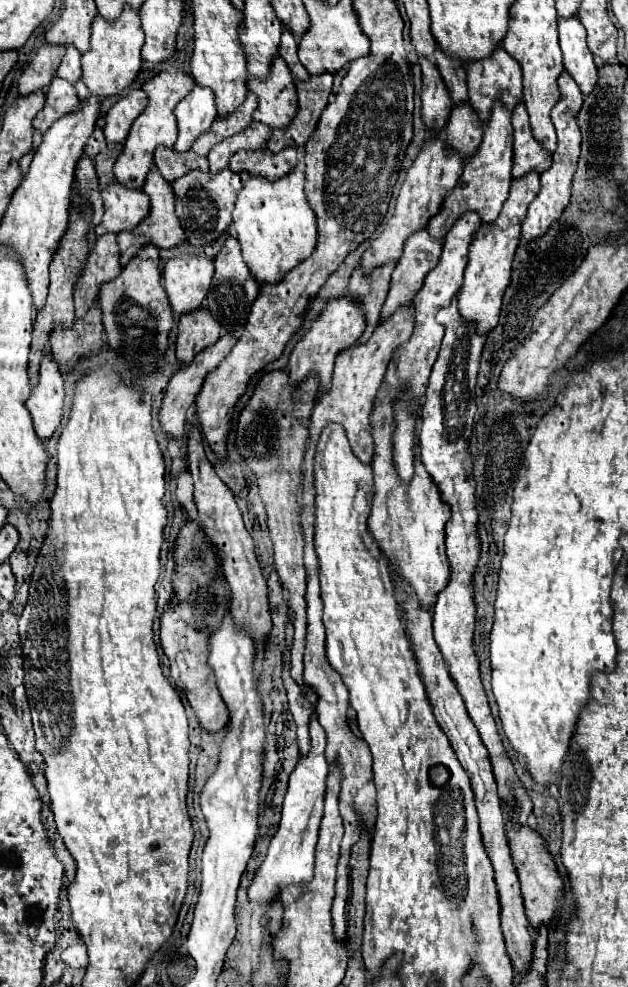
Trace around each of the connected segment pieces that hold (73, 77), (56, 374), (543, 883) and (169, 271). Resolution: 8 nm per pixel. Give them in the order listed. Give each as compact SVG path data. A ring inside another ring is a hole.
M66 46L66 56L56 72L60 78L66 78L68 82L76 84L76 80L80 78L82 70L80 70L80 54L78 50L74 50L74 46Z
M50 354L50 358L42 358L38 384L32 388L32 394L24 402L40 438L50 438L58 428L62 416L62 400L62 372Z
M510 826L506 828L508 838L510 838L510 850L512 850L512 860L514 860L514 868L518 872L520 878L520 886L522 886L522 896L524 896L524 906L526 906L526 916L530 918L532 926L540 926L542 922L550 922L556 908L558 908L558 900L562 896L562 878L556 872L556 866L552 862L552 856L546 850L546 844L542 842L542 838L538 836L536 830L532 828L520 828L520 826Z
M182 254L166 262L164 288L176 314L202 306L214 276L214 262L202 254Z

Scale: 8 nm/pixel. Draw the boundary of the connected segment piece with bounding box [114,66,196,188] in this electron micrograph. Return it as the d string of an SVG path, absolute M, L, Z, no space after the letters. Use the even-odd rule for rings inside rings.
M168 66L142 84L142 90L148 94L148 106L134 120L132 130L124 142L122 154L118 156L118 160L114 164L114 176L120 184L124 184L128 188L140 188L152 168L152 158L154 158L156 146L174 146L178 130L176 130L176 116L172 114L172 110L194 86L196 86L196 82L184 66Z

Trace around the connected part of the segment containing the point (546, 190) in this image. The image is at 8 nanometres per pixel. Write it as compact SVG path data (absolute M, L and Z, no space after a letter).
M566 72L560 74L558 86L560 86L560 100L552 108L552 122L554 122L554 128L558 134L558 148L552 154L550 170L542 172L542 176L540 176L542 188L536 194L534 202L528 206L526 220L522 222L522 238L524 240L534 240L534 238L542 236L570 202L570 182L572 182L572 174L576 170L578 156L580 156L580 128L576 122L576 114L582 106L582 92L578 90L578 84L574 82L574 78L570 78L570 74L566 74Z

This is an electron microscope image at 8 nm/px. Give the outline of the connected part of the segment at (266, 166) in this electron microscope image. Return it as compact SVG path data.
M286 146L282 152L274 154L268 148L262 150L238 150L230 160L230 170L248 170L250 174L260 174L264 178L276 180L288 174L296 166L296 148Z

